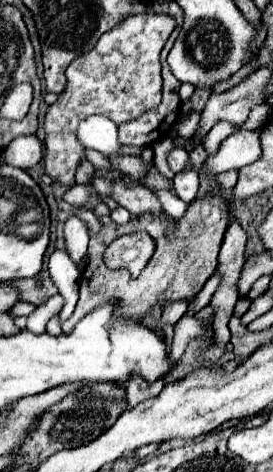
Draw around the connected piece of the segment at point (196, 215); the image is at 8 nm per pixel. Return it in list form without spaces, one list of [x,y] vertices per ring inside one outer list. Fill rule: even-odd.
[[[204,197],[204,199],[196,199],[188,205],[186,215],[178,221],[180,229],[174,235],[174,241],[166,241],[166,237],[162,237],[162,221],[154,221],[154,217],[132,217],[128,225],[118,227],[118,225],[104,225],[102,231],[98,235],[90,233],[90,247],[88,247],[88,255],[90,255],[90,263],[86,265],[86,269],[82,271],[80,277],[80,299],[78,305],[72,313],[72,317],[62,325],[62,331],[68,335],[72,333],[74,325],[88,315],[92,309],[116,301],[116,309],[114,309],[114,317],[118,319],[130,319],[134,323],[142,323],[144,327],[150,327],[150,323],[154,323],[154,317],[150,315],[154,307],[164,307],[166,303],[172,301],[182,301],[182,299],[192,299],[208,281],[208,277],[216,271],[218,267],[218,253],[220,253],[220,245],[224,239],[224,231],[230,223],[230,213],[228,213],[228,203],[222,197]],[[138,231],[147,232],[154,243],[156,243],[156,251],[152,255],[152,259],[148,261],[146,269],[142,269],[142,273],[134,279],[130,273],[126,273],[126,269],[110,269],[104,263],[104,251],[106,247],[114,241],[114,239],[124,235]]]

